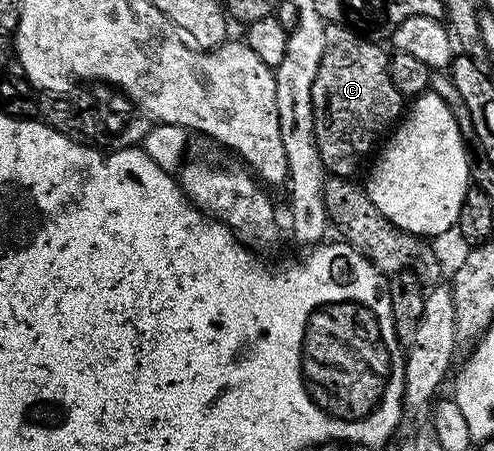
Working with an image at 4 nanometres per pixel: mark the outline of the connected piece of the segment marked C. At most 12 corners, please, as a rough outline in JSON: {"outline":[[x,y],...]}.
{"outline":[[326,26],[311,97],[334,176],[370,158],[402,118],[389,55]]}

